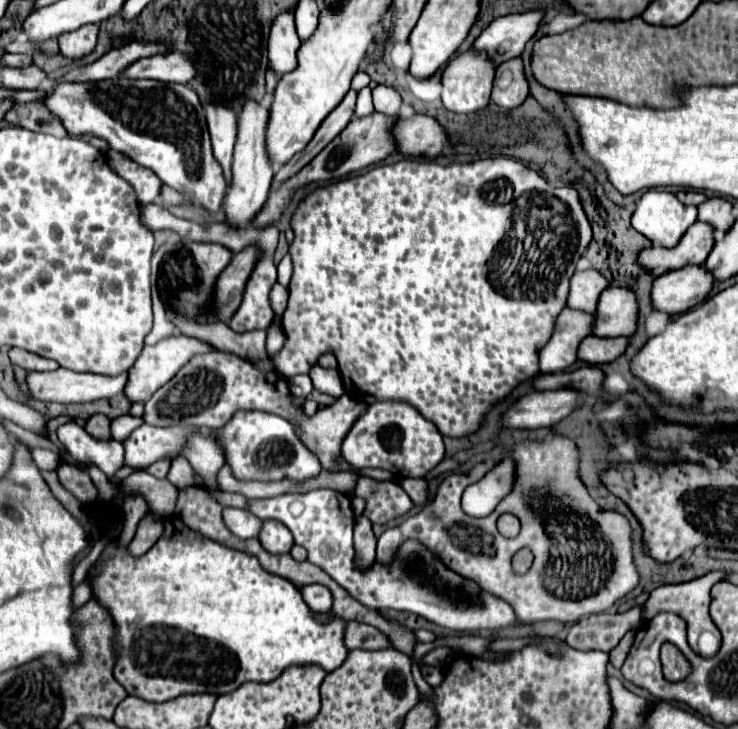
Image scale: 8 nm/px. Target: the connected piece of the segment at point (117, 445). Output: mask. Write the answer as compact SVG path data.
M67 422L57 428L57 436L65 450L73 452L73 458L85 464L97 464L107 478L111 478L123 466L123 444L117 440L99 442L91 438L77 422Z

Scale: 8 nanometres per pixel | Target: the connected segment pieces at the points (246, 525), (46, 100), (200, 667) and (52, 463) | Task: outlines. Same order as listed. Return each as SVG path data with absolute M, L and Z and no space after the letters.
M225 508L223 520L227 528L239 538L257 538L261 524L263 524L257 516L253 516L247 510L239 510L239 508Z
M109 78L101 82L59 82L53 84L41 98L41 104L61 118L61 124L69 134L93 134L109 142L111 150L123 152L133 162L151 168L169 188L185 194L193 204L205 208L207 212L219 212L223 198L227 194L227 182L221 164L215 162L211 152L211 140L205 124L205 112L187 84L165 84L157 80L129 80L129 78Z
M167 516L163 520L163 524L165 524L165 530L163 530L161 538L153 544L153 550L149 550L149 554L143 554L141 558L133 558L127 552L127 548L117 542L119 532L115 532L113 538L109 540L109 544L105 546L105 550L101 552L99 560L91 566L89 576L87 576L93 594L97 594L97 598L101 598L101 606L105 606L105 610L109 610L109 614L113 614L113 624L117 626L117 638L113 638L113 646L117 646L117 666L113 668L113 676L127 690L129 696L137 696L137 698L143 698L149 702L165 702L165 700L177 698L181 694L195 694L195 692L211 692L211 694L221 696L225 692L233 692L243 682L271 682L287 666L293 666L293 664L321 664L325 670L331 672L345 662L347 648L343 646L343 628L345 628L343 618L335 616L333 622L329 622L325 626L319 624L313 618L309 606L303 602L301 592L287 578L265 572L255 556L251 556L247 552L231 550L219 542L213 542L211 538L197 538L191 542L191 530L177 516Z
M33 448L33 460L35 460L39 470L55 470L61 462L61 456L57 452L51 452L51 450Z

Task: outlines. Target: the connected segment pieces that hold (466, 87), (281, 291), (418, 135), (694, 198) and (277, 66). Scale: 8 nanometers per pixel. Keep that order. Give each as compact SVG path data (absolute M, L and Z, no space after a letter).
M469 48L467 52L455 56L447 68L443 70L443 92L441 100L447 110L457 112L457 114L469 114L483 110L489 104L491 96L491 86L493 86L493 74L495 74L495 64L485 52L479 52L475 48Z
M281 284L273 286L273 290L269 294L269 302L273 306L275 316L281 316L285 312L285 306L287 306L287 288L281 286Z
M415 114L411 118L399 118L393 134L401 154L437 158L445 148L449 148L445 128L431 116Z
M679 190L675 196L677 196L679 202L693 204L693 206L697 206L697 204L701 204L701 202L707 200L707 196L703 192L699 192L699 190Z
M293 10L279 14L271 24L269 34L269 66L273 72L285 74L297 66L297 48L301 40L295 32Z

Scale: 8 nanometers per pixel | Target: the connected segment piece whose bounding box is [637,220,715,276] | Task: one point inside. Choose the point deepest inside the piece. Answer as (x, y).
(694, 247)

